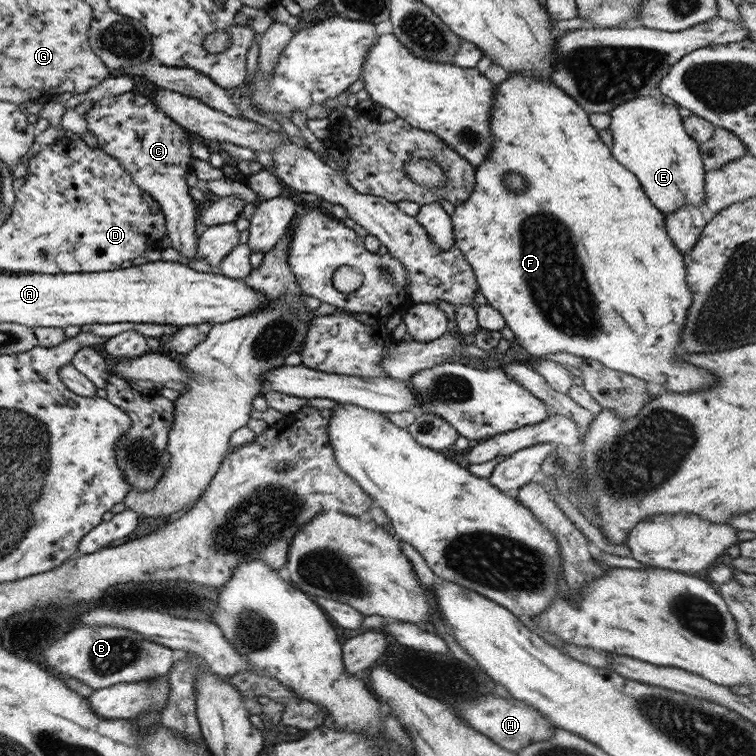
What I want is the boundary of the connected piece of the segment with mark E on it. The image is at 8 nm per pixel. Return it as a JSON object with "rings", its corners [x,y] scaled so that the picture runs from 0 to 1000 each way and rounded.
{"rings":[[[868,123],[819,138],[806,149],[808,206],[845,239],[853,259],[878,286],[901,272],[927,272],[933,265],[931,220],[923,190],[909,180],[902,165],[903,148],[877,138]]]}

